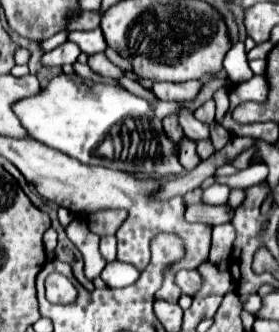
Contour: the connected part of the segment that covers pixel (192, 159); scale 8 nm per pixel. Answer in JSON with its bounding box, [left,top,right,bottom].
[179,135,201,170]

